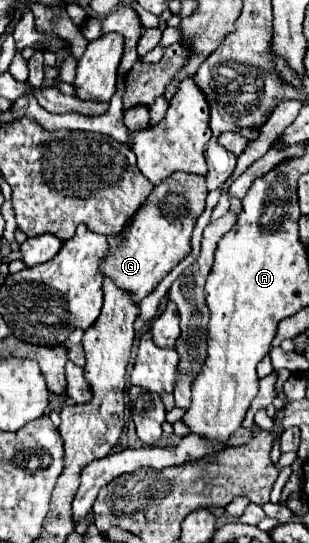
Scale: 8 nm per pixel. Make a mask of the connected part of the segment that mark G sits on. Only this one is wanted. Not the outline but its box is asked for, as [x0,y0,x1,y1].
[100,172,208,304]

